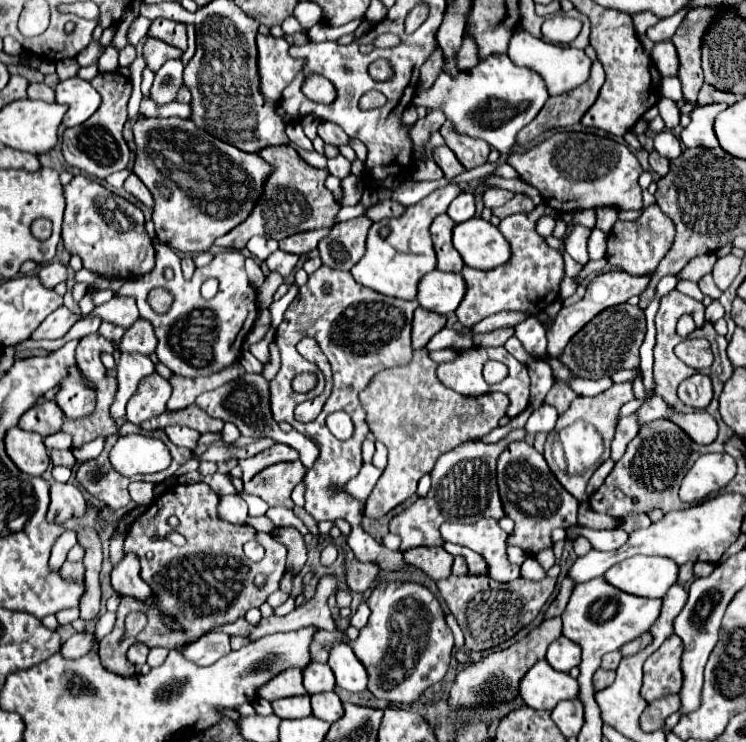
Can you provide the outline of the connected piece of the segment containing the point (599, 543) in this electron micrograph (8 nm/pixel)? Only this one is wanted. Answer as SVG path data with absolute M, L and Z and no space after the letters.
M581 526L579 536L587 538L595 550L617 550L629 538L629 534L625 530L621 530L621 528L613 528L613 530L593 530L593 528L587 528L587 526Z

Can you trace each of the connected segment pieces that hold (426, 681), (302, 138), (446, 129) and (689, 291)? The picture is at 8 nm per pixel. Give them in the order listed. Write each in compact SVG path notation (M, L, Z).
M413 582L377 584L367 604L371 616L353 642L353 652L369 674L369 692L393 704L415 702L449 670L453 634L445 624L445 612L425 586Z
M293 122L293 124L287 126L287 136L289 136L289 140L291 140L293 144L297 144L297 146L301 146L301 148L307 148L307 150L313 150L313 144L311 144L311 140L305 136L303 126L301 126L299 122Z
M445 122L441 126L441 134L443 134L447 146L451 150L455 150L459 162L467 170L477 168L477 166L481 166L481 164L487 162L487 156L489 156L491 146L485 140L477 140L477 138L471 138L467 134L459 134L459 132L453 130L453 126L449 122Z
M680 280L676 286L676 289L701 302L705 307L707 307L713 302L713 299L708 296L705 296L700 291L698 284L695 282Z

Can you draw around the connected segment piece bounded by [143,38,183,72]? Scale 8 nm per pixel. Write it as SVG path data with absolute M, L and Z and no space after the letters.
M147 38L145 46L143 46L143 58L147 62L147 66L157 72L169 58L181 58L181 50L171 46L171 44L163 44L157 38Z

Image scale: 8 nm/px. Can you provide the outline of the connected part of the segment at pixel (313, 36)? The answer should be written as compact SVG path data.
M357 18L357 20L340 27L332 27L324 22L320 22L307 31L307 36L309 36L312 42L336 41L345 34L355 32L361 22L363 22L363 18Z

